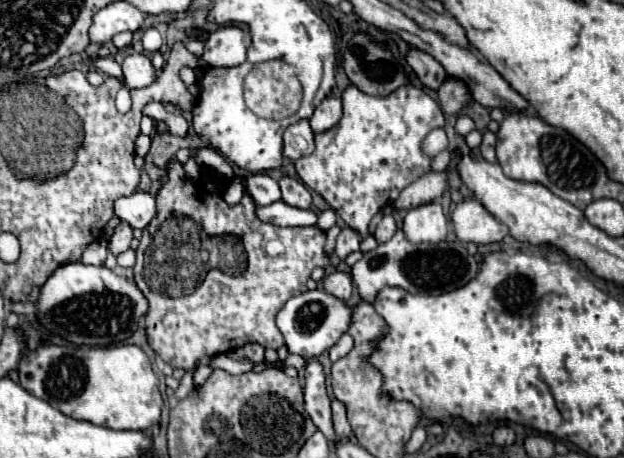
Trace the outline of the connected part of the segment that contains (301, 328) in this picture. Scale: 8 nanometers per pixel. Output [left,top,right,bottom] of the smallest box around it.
[277,289,351,361]

